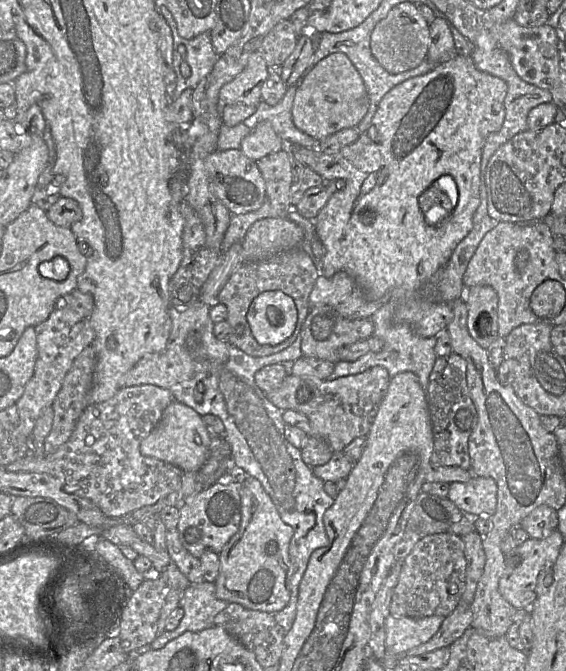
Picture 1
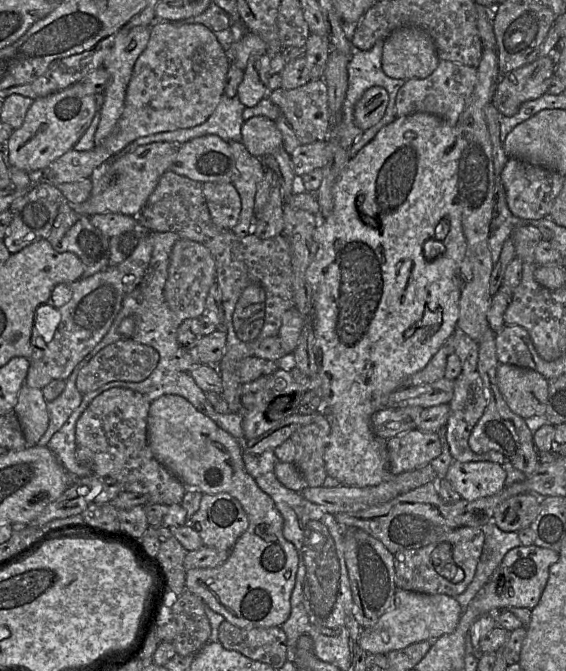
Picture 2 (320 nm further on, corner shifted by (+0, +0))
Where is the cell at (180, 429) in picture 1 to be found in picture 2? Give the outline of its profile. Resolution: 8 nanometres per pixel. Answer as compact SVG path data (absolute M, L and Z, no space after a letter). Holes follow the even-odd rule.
M163 395L151 403L147 418L147 445L153 458L180 480L187 487L186 491L230 494L239 501L248 518L248 527L229 551L227 560L215 568L187 570L185 590L199 596L214 612L236 627L280 627L290 615L290 596L295 585L298 554L294 545L283 536L283 518L273 500L245 470L241 445L190 402L177 395Z

